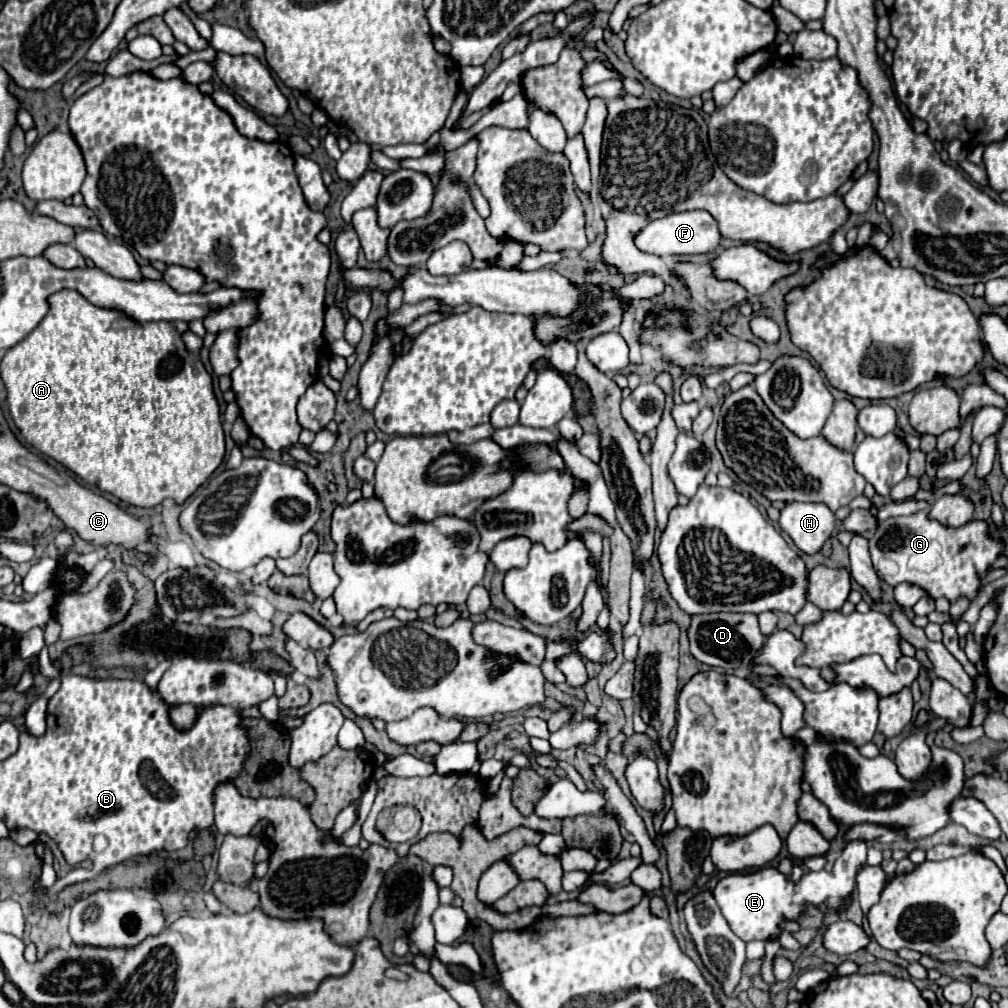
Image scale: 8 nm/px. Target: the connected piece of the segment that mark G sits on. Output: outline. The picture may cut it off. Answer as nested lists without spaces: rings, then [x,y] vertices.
[[[925,511],[907,515],[907,517],[889,517],[877,525],[877,531],[869,539],[869,553],[873,559],[873,567],[885,583],[889,583],[891,587],[899,583],[913,583],[919,589],[923,589],[929,597],[933,599],[947,597],[951,603],[955,603],[961,597],[967,597],[969,601],[977,597],[981,589],[983,573],[991,567],[991,563],[1001,555],[1003,549],[1005,549],[1005,541],[999,537],[993,537],[989,533],[989,523],[983,519],[969,521],[961,527],[947,527],[931,519]]]

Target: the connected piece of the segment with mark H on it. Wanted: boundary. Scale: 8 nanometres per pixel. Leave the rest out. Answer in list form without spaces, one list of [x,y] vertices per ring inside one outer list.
[[[787,503],[787,507],[781,511],[779,527],[793,539],[799,551],[807,555],[815,555],[821,551],[823,543],[835,531],[835,513],[823,503]]]

